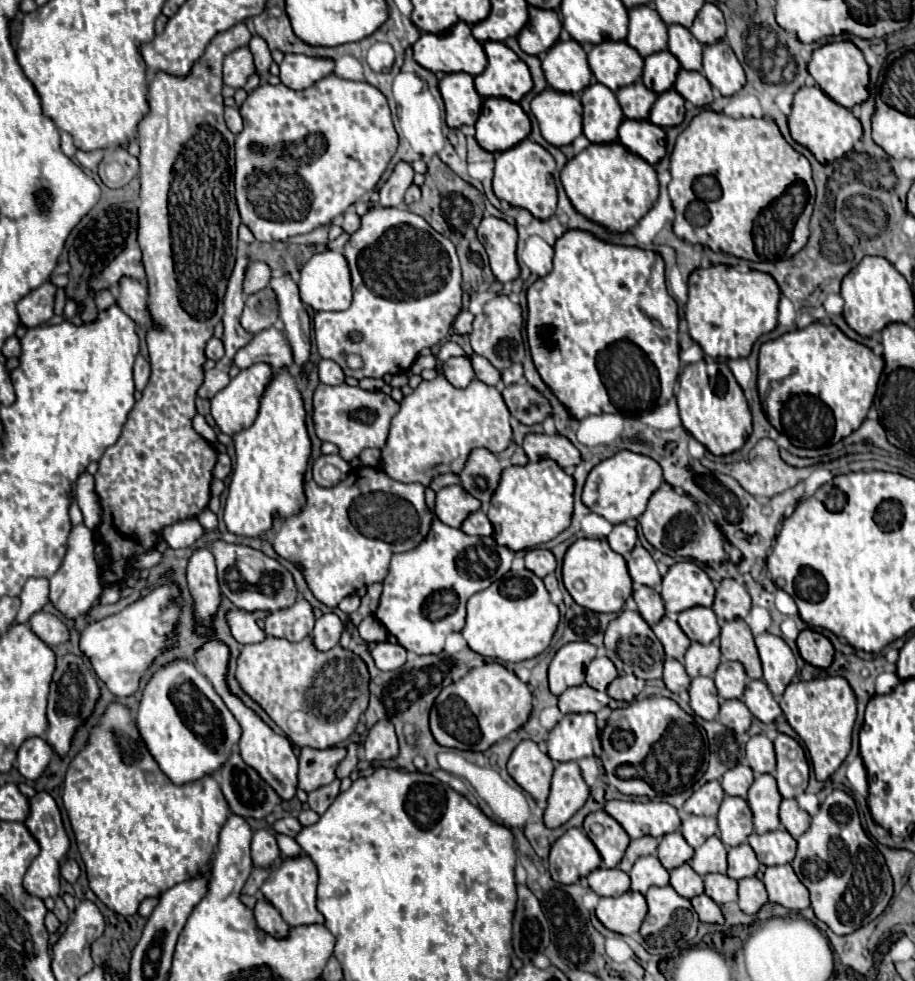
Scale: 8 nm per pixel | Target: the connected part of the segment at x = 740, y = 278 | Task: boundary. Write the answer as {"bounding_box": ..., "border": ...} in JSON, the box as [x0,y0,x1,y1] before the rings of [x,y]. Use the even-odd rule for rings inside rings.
{"bounding_box":[686,264,780,358],"border":[[[724,264],[696,268],[688,278],[686,320],[690,336],[712,358],[744,358],[750,354],[758,336],[776,328],[778,300],[780,288],[766,272],[738,272],[734,266]]]}

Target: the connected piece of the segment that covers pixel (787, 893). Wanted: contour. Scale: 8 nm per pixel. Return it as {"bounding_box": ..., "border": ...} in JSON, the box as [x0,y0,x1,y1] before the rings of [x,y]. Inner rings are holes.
{"bounding_box":[762,864,810,910],"border":[[[790,864],[768,866],[762,880],[766,884],[770,902],[776,902],[790,910],[804,910],[810,906],[808,890],[806,886],[802,886]]]}

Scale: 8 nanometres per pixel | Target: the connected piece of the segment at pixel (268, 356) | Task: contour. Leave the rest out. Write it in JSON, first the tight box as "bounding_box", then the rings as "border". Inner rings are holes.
{"bounding_box":[234,326,294,370],"border":[[[270,326],[258,334],[252,336],[252,340],[238,350],[234,364],[238,368],[248,368],[258,362],[268,362],[274,370],[290,368],[294,364],[290,344],[286,342],[286,336],[282,330]]]}

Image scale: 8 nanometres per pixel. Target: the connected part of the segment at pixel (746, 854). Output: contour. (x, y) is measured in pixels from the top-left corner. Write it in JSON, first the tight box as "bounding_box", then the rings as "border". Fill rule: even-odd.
{"bounding_box":[728,844,758,880],"border":[[[740,844],[736,848],[728,848],[728,876],[734,880],[742,880],[746,876],[754,876],[758,872],[758,858],[750,844]]]}

